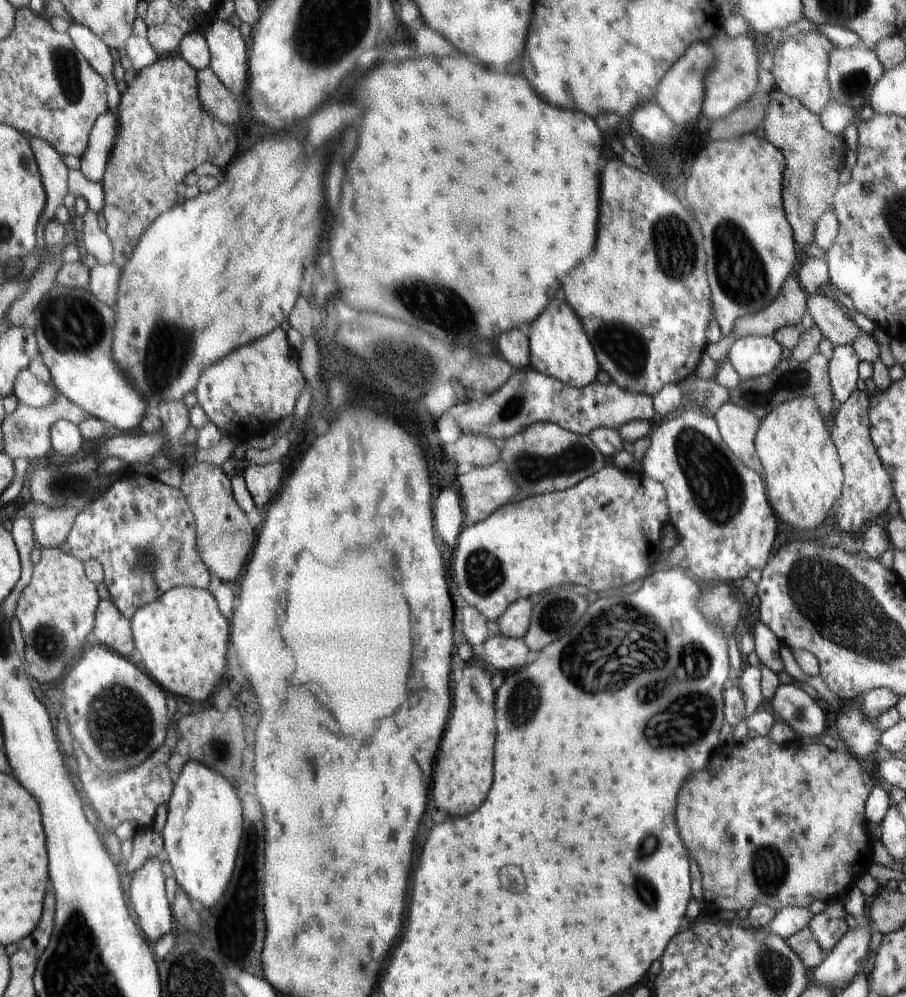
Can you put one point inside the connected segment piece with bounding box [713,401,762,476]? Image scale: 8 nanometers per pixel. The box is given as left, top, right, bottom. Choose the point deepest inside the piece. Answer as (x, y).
(737, 427)

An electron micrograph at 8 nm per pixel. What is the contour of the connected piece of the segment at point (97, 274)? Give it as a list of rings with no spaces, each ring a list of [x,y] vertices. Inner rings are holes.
[[[94,264],[89,269],[89,290],[110,307],[119,296],[120,268],[116,264]]]

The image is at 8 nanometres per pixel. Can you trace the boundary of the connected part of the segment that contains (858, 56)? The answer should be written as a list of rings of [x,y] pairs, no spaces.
[[[863,46],[846,49],[834,47],[834,50],[830,53],[830,58],[828,58],[828,63],[831,100],[840,102],[844,106],[852,106],[852,108],[856,108],[856,111],[862,110],[864,107],[870,107],[872,90],[885,72],[885,66],[882,66],[882,62],[876,56],[876,52]]]

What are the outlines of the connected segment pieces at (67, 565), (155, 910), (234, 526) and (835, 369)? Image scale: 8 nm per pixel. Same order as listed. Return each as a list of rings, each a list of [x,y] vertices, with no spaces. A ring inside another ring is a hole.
[[[40,548],[42,556],[38,563],[33,564],[30,584],[20,592],[16,602],[15,620],[20,622],[20,630],[24,632],[24,642],[27,643],[27,662],[31,678],[35,678],[40,686],[49,684],[57,688],[64,674],[80,660],[82,648],[86,644],[88,634],[94,631],[94,612],[98,606],[96,584],[86,576],[83,562],[74,555],[66,554],[59,548]]]
[[[162,855],[148,859],[141,868],[134,870],[128,884],[128,889],[130,887],[128,896],[130,896],[130,902],[136,910],[140,930],[144,930],[145,941],[152,942],[154,948],[162,942],[162,936],[172,930],[173,915],[170,914],[170,906],[164,896],[164,876],[162,876],[162,868],[160,868],[160,862],[163,860]]]
[[[200,462],[194,466],[183,466],[179,490],[194,512],[200,559],[209,572],[214,572],[222,581],[232,584],[232,580],[236,580],[246,566],[256,534],[232,496],[228,476],[222,472],[222,468],[212,464]]]
[[[852,346],[834,347],[832,359],[829,361],[829,378],[834,399],[841,404],[847,402],[857,390],[860,362]]]

